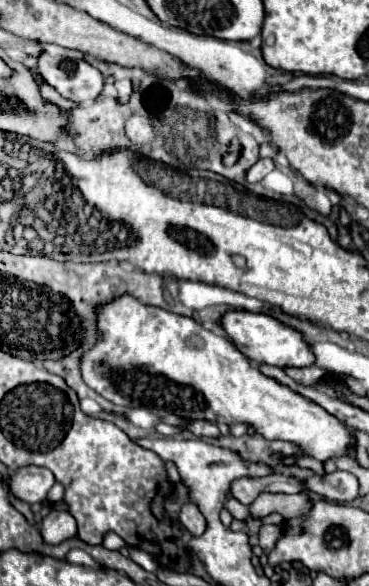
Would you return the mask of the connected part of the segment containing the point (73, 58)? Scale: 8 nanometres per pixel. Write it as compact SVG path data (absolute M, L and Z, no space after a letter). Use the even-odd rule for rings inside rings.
M63 48L59 54L41 52L37 70L63 98L73 102L91 102L103 90L103 76L93 68L83 52Z

